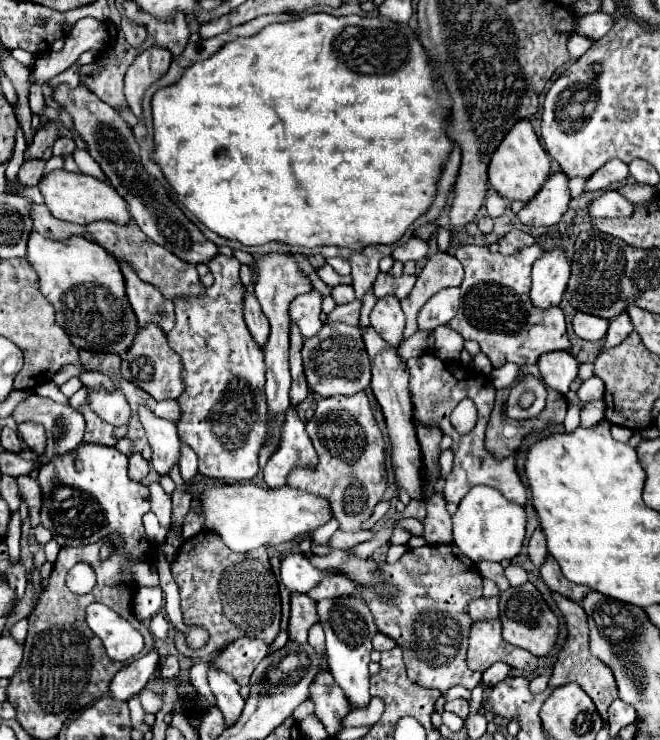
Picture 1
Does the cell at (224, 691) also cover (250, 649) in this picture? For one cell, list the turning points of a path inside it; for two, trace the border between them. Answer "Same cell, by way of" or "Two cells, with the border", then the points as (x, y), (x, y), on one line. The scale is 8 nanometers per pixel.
Two cells, with the border (212, 663), (231, 674), (240, 686)

